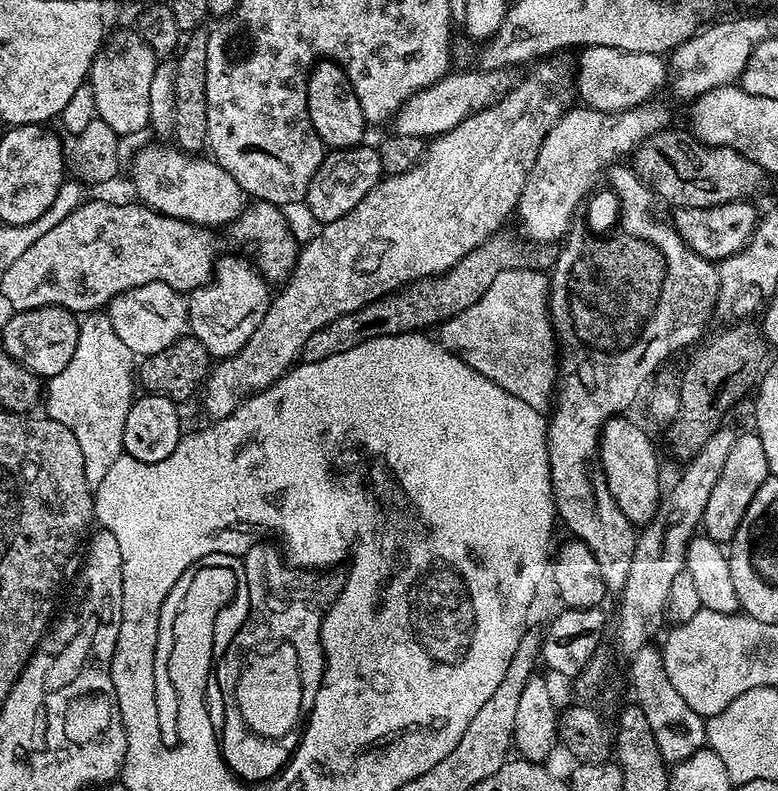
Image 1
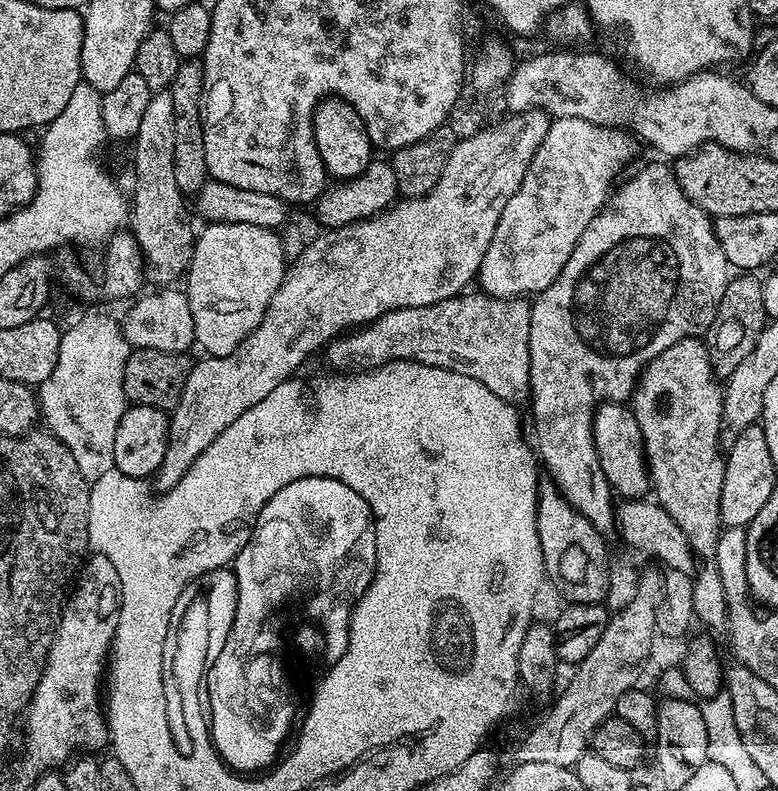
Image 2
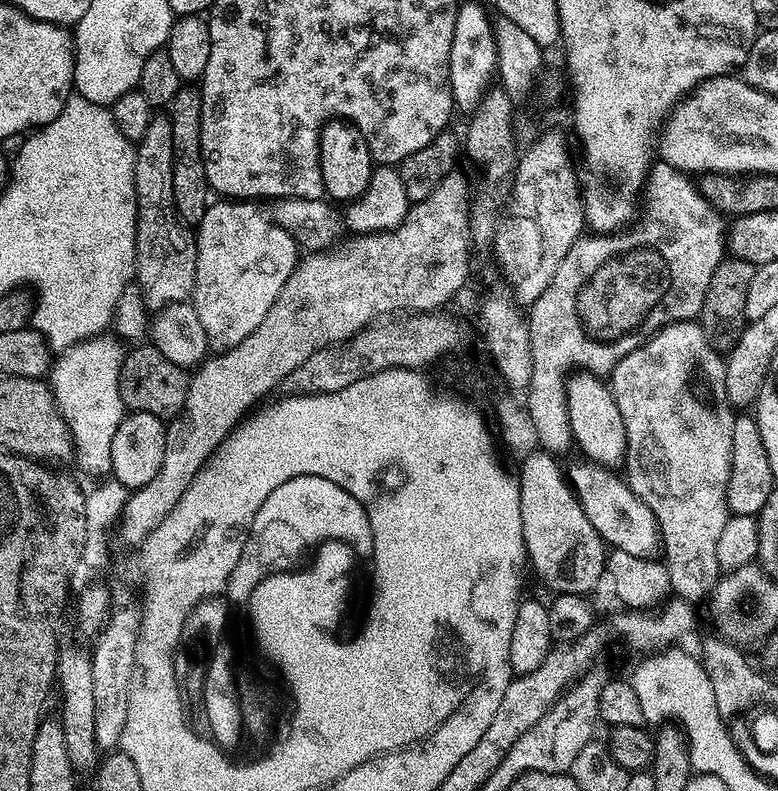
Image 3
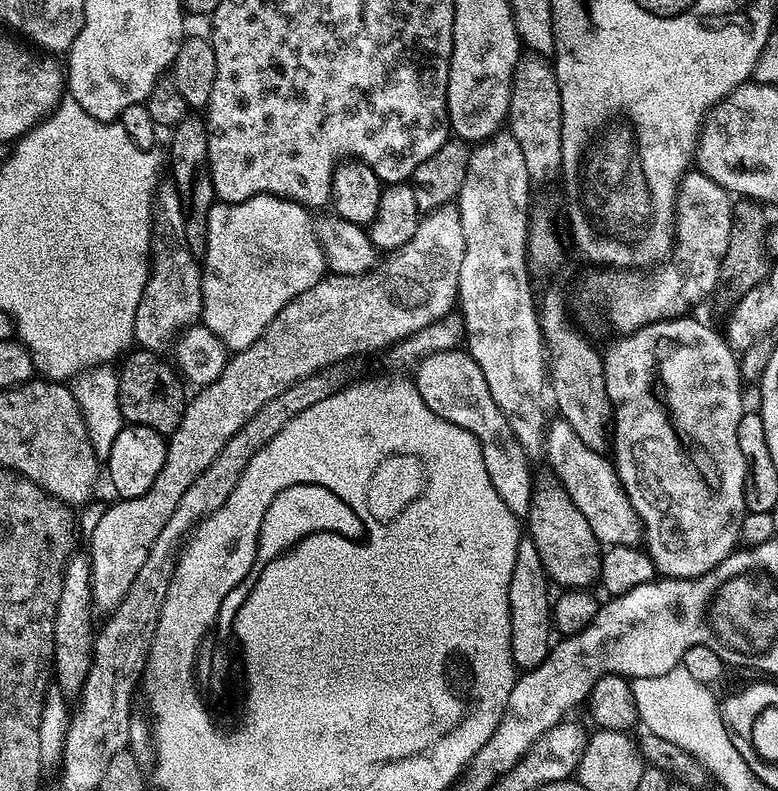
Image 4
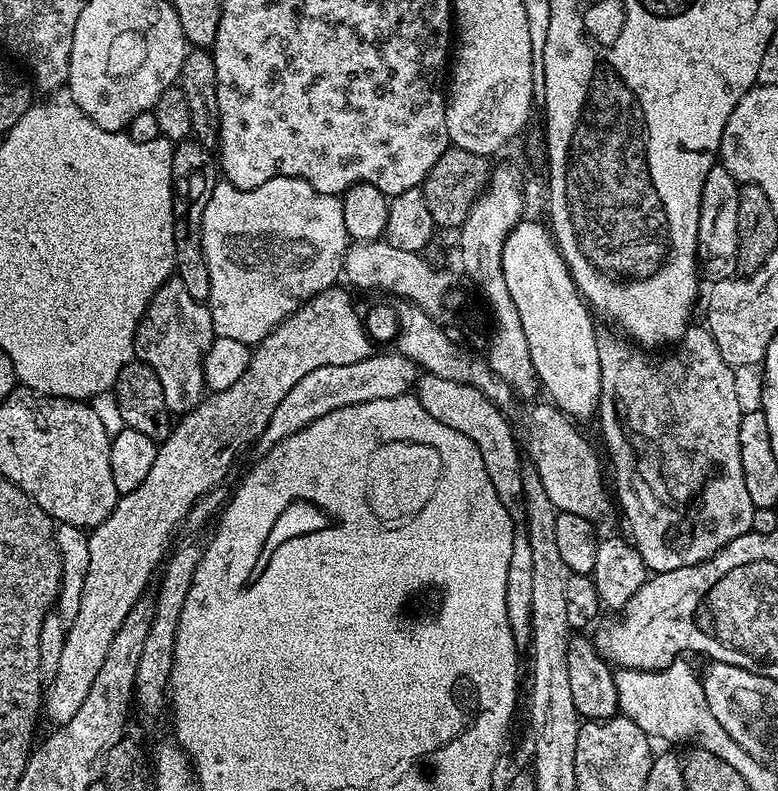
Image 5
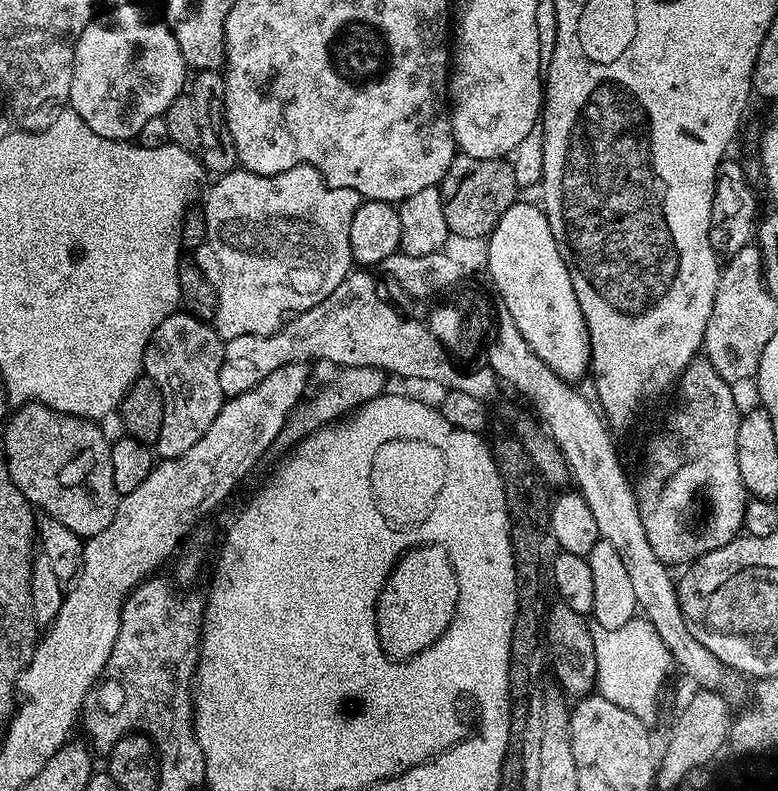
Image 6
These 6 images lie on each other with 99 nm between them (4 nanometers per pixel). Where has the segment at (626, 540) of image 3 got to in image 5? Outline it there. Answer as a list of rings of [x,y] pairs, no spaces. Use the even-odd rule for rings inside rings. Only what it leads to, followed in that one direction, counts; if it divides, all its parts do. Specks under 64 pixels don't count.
[[[545,402],[538,405],[524,424],[524,436],[522,432],[526,456],[538,470],[542,486],[545,487],[550,502],[554,502],[557,513],[565,512],[578,518],[601,522],[611,514],[612,508],[614,512],[614,496],[609,485],[608,488],[604,485],[604,472],[600,469],[595,450],[584,441],[575,427],[577,425],[555,404]]]

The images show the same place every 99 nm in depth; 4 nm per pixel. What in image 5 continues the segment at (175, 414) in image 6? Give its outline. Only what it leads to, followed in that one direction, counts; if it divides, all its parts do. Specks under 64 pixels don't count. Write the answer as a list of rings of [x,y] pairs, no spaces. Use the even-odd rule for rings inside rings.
[[[167,280],[148,303],[148,309],[136,328],[134,356],[158,374],[169,413],[189,412],[205,399],[204,355],[210,350],[213,339],[211,308],[207,303],[190,298],[180,280]]]

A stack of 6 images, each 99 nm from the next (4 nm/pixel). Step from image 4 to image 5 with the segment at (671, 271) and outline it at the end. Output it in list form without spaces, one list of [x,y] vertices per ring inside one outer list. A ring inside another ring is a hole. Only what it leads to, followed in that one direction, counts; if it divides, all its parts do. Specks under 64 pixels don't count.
[[[719,162],[706,174],[706,182],[702,186],[700,195],[696,247],[698,268],[705,281],[730,280],[737,275],[739,188],[740,184]]]

